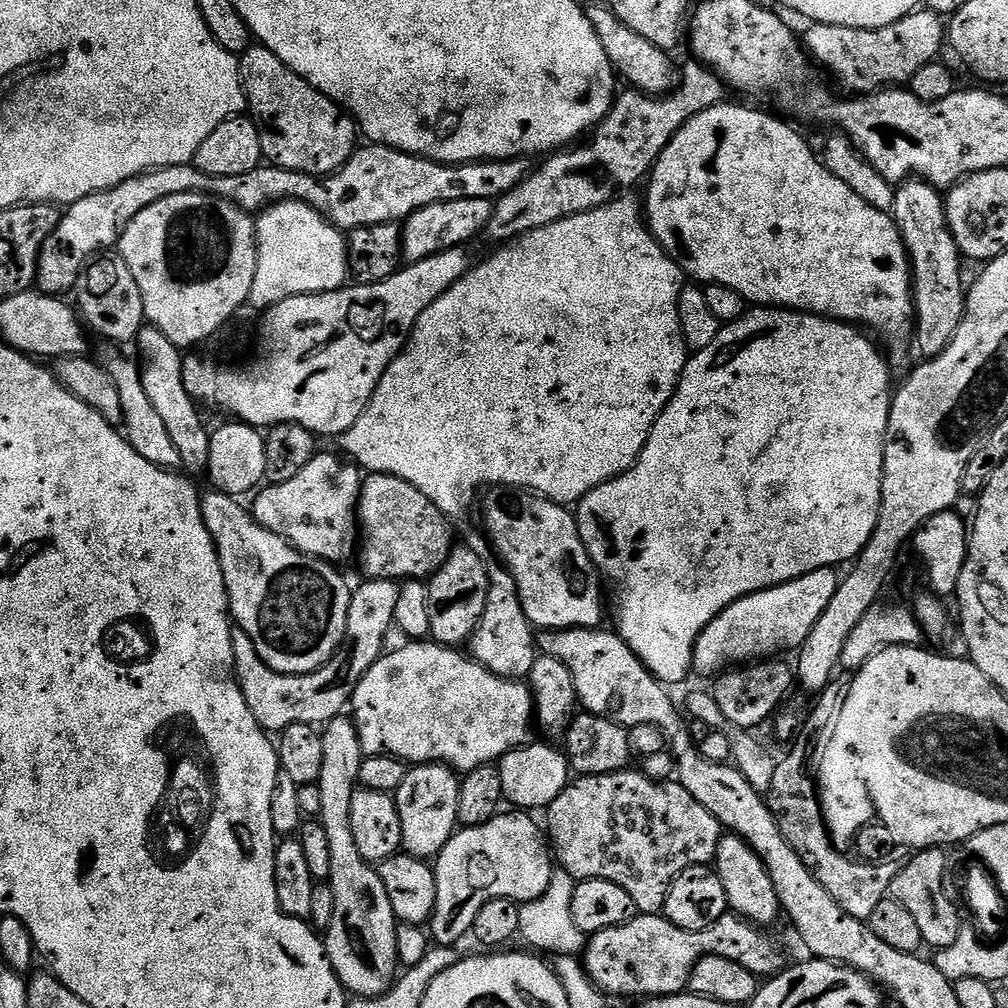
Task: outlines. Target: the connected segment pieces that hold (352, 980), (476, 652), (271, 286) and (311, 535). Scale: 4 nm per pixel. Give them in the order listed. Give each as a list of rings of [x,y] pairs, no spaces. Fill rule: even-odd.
[[[351,715],[336,716],[329,724],[323,725],[322,738],[322,774],[318,781],[322,790],[322,810],[318,823],[326,830],[326,843],[330,845],[330,874],[327,883],[332,885],[334,894],[334,918],[323,937],[324,949],[328,951],[330,966],[340,979],[345,993],[353,997],[380,996],[387,992],[397,979],[398,950],[396,949],[396,925],[398,923],[394,910],[390,906],[390,898],[386,894],[386,886],[382,886],[379,871],[362,858],[358,845],[354,843],[354,830],[350,826],[350,802],[354,802],[354,794],[360,784],[360,771],[366,759],[362,750],[362,742],[358,738],[356,722]]]
[[[499,562],[488,564],[488,597],[482,622],[470,641],[470,655],[486,670],[507,680],[523,681],[538,655],[538,636],[522,610],[518,586],[508,568]]]
[[[281,200],[264,209],[256,220],[256,273],[251,307],[267,309],[287,296],[338,292],[349,283],[345,233],[326,217],[297,200]]]
[[[323,452],[315,455],[290,482],[261,487],[255,493],[256,501],[250,504],[250,511],[263,528],[278,534],[287,544],[293,544],[314,558],[340,566],[351,552],[353,555],[358,544],[362,472],[355,463]]]

